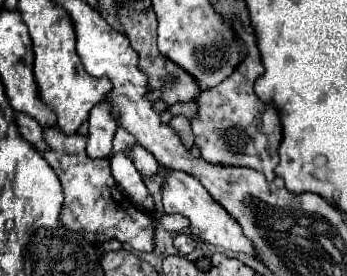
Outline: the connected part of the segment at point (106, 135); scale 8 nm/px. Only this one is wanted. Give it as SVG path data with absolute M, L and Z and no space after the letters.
M97 103L89 113L89 135L87 135L87 157L103 159L111 153L113 135L117 121L109 113L109 105Z

